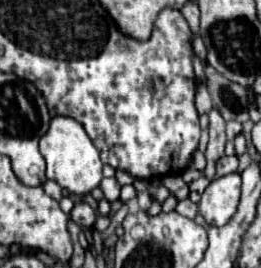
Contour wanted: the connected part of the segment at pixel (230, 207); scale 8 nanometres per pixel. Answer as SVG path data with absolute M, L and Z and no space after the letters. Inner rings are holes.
M228 173L210 181L198 203L198 211L208 225L222 227L232 219L240 203L240 185L240 173Z

